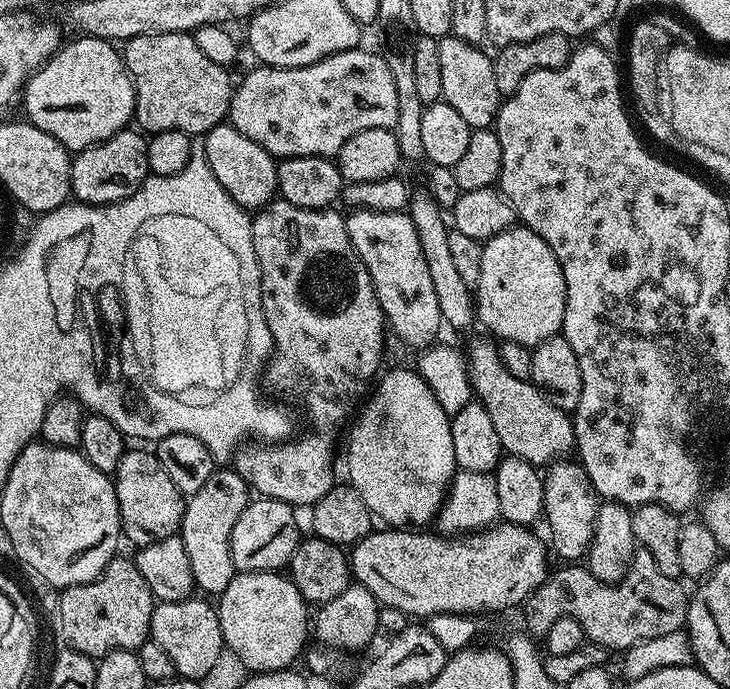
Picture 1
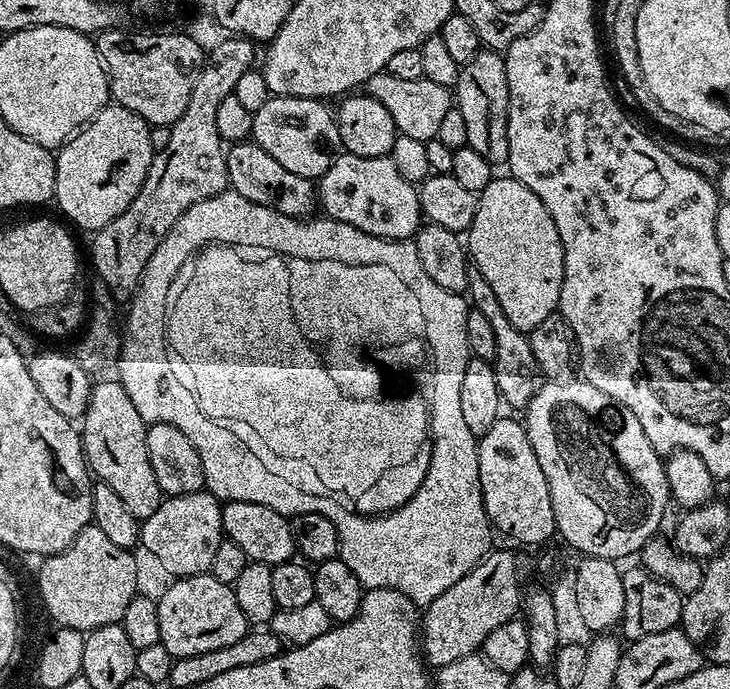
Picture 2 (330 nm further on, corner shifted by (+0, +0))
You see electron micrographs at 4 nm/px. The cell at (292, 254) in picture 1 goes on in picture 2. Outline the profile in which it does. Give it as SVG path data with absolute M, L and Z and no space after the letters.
M251 139L233 143L226 152L228 158L228 182L231 191L242 194L242 198L250 198L250 202L258 202L258 206L276 208L282 214L297 218L308 218L313 215L312 207L318 204L318 188L313 181L302 178L302 174L294 174L286 170L262 146Z

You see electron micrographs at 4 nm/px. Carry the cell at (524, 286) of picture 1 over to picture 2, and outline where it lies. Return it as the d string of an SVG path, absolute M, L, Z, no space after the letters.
M508 174L492 179L478 195L478 210L466 233L466 251L494 290L503 313L518 331L527 334L560 307L564 251L554 218L534 190L526 190Z

